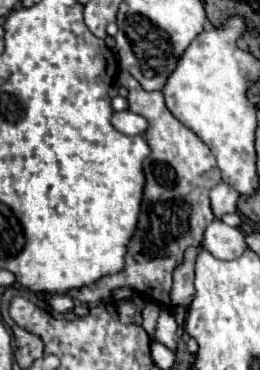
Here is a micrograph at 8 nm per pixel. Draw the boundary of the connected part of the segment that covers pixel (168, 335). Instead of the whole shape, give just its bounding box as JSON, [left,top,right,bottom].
[153,309,177,351]

